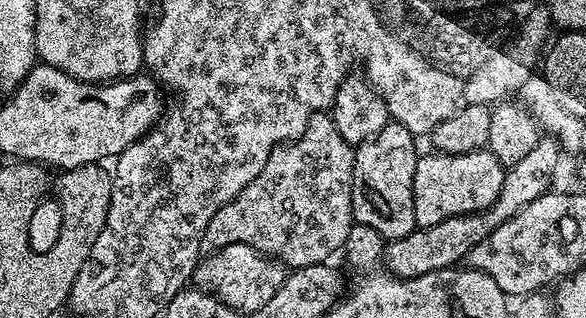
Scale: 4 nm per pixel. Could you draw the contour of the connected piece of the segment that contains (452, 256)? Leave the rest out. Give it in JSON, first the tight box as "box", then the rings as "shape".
{"box":[384,136,560,277],"shape":[[[539,136],[531,153],[520,159],[520,163],[506,169],[502,190],[493,205],[478,213],[444,219],[444,223],[436,223],[432,227],[416,227],[408,235],[404,235],[404,239],[389,242],[384,249],[385,268],[395,277],[419,277],[432,271],[455,268],[482,239],[486,239],[506,220],[516,216],[528,203],[548,192],[551,188],[550,180],[558,169],[558,155],[560,156],[560,148],[557,141],[551,136]]]}

